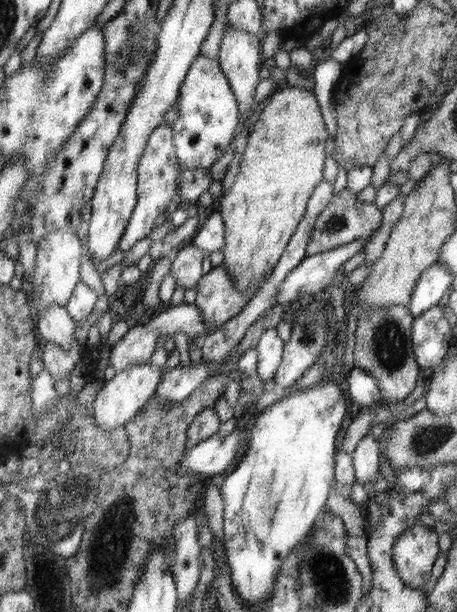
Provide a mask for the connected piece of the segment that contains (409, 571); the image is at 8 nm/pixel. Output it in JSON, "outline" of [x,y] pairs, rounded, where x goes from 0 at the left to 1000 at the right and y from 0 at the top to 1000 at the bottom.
{"outline":[[[930,858],[897,861],[873,874],[860,895],[871,940],[893,961],[921,964],[943,941],[943,926],[961,907],[961,877]]]}

